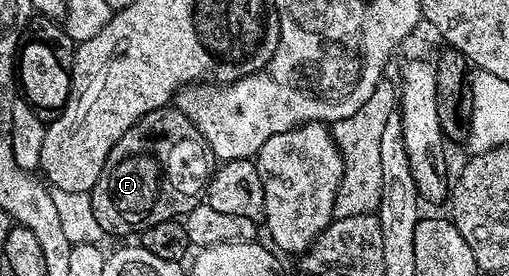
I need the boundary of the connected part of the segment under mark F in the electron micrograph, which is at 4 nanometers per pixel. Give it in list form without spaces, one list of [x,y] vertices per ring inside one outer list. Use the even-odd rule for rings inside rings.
[[[168,106],[166,108],[158,108],[149,114],[145,114],[133,127],[125,130],[125,134],[113,146],[113,150],[109,150],[109,158],[105,162],[105,166],[101,170],[101,178],[97,178],[97,182],[91,187],[90,195],[93,206],[94,217],[97,218],[97,226],[101,226],[101,230],[108,237],[110,236],[127,236],[130,232],[140,234],[149,227],[155,227],[158,223],[166,220],[173,220],[186,216],[189,210],[193,210],[193,206],[204,203],[207,194],[207,184],[211,181],[211,175],[215,173],[217,161],[213,150],[209,146],[209,142],[205,138],[205,134],[201,134],[201,130],[197,130],[197,126],[178,106]]]

